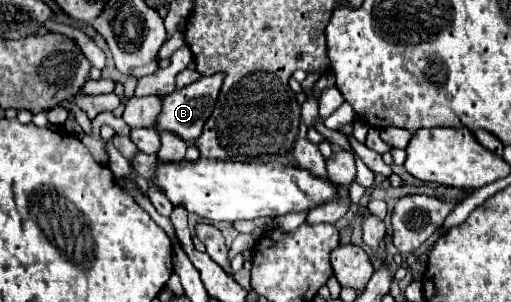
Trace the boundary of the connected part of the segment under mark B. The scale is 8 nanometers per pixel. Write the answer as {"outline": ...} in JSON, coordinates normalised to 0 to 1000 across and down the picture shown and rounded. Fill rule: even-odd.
{"outline":[[[417,245],[417,252],[397,252],[393,265],[342,298],[339,311],[319,325],[319,371],[315,391],[307,391],[303,404],[303,430],[331,430],[335,444],[346,444],[354,464],[362,470],[382,470],[393,450],[397,411],[405,404],[409,377],[417,371],[417,351],[425,338],[429,298],[432,298],[432,245]]]}

